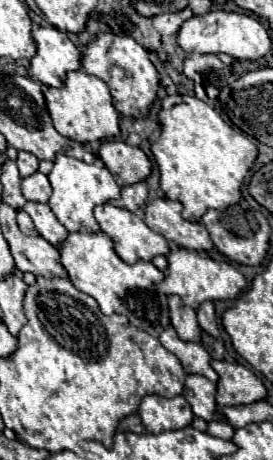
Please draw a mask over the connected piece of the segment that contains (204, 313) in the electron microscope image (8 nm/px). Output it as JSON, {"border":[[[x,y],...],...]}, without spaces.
{"border":[[[202,302],[198,306],[198,310],[196,310],[196,316],[198,316],[198,324],[200,324],[200,328],[204,332],[208,332],[214,338],[220,338],[216,316],[214,316],[214,304],[212,302]]]}

